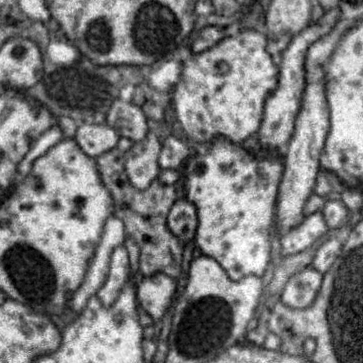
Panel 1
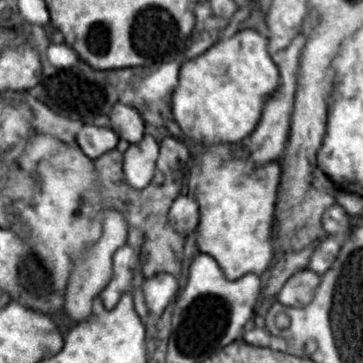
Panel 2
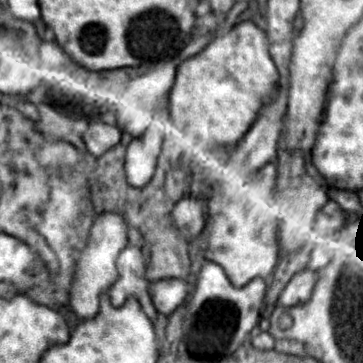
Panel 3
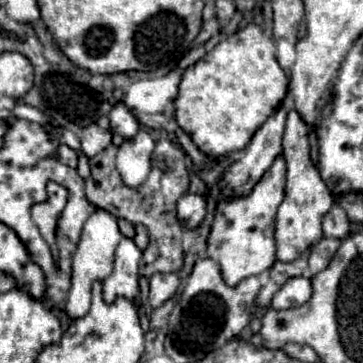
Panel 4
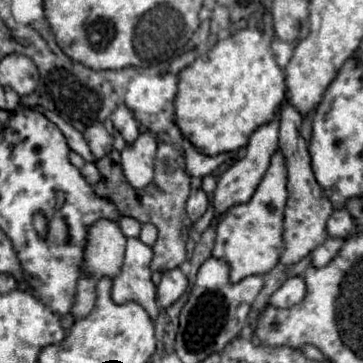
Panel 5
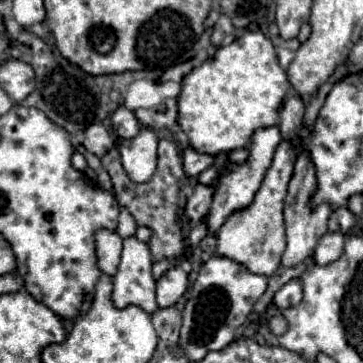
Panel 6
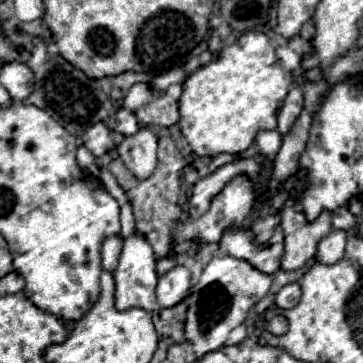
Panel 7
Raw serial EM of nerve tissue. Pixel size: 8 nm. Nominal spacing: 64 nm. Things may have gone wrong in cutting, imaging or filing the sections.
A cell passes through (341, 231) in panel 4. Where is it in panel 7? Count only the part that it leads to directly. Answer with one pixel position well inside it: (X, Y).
(342, 219)

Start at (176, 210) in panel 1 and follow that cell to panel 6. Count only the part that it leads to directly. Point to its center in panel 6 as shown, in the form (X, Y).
(198, 204)

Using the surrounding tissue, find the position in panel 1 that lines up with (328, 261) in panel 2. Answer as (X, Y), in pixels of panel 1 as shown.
(329, 259)

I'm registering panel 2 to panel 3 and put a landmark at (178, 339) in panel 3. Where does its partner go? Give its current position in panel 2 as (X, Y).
(168, 336)

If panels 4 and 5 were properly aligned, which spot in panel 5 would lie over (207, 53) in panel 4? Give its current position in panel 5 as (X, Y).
(203, 52)

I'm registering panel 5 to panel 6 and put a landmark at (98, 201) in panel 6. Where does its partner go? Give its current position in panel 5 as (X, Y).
(99, 200)

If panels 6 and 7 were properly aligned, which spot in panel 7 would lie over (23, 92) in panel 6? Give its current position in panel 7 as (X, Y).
(23, 92)

